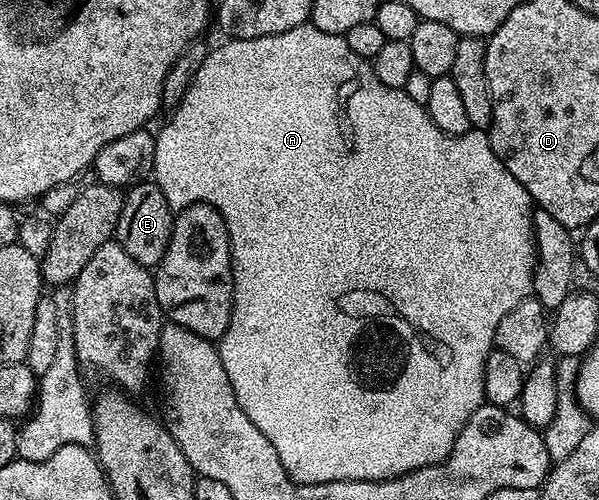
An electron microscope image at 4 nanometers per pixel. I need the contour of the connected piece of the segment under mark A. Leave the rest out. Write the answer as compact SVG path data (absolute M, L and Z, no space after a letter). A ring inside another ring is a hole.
M309 22L309 23L306 23L306 24L303 24L303 25L302 25L302 26L294 26L294 30L286 30L286 31L285 31L285 32L283 32L283 33L282 33L282 34L270 34L270 35L269 35L269 36L263 36L263 37L262 37L262 38L250 38L250 39L249 39L249 40L234 40L234 39L229 39L229 40L228 40L228 41L227 41L227 42L224 42L224 43L228 43L228 44L220 44L220 45L218 45L218 46L217 46L217 48L216 48L216 45L215 45L215 47L213 47L213 48L212 48L212 49L211 49L211 51L209 51L209 54L208 54L208 57L207 57L207 58L206 58L206 62L202 62L202 66L198 66L198 70L197 70L197 71L196 71L196 73L195 73L195 74L194 74L194 78L193 78L193 79L192 79L192 81L191 81L191 82L190 82L190 86L189 86L189 87L188 87L188 89L187 89L187 90L186 90L186 94L185 94L185 95L184 95L184 97L182 97L182 98L181 98L181 99L180 99L180 102L179 102L179 104L177 104L177 105L176 105L176 107L175 107L175 108L173 108L173 109L171 109L171 112L170 112L170 115L169 115L169 116L172 116L172 117L170 117L170 118L169 118L169 120L168 120L168 121L166 121L166 122L165 122L165 124L164 124L164 129L162 129L162 130L161 130L161 132L159 132L159 131L157 131L157 132L156 132L156 133L155 133L155 138L156 138L156 153L155 153L155 154L154 154L154 162L153 162L153 163L152 163L152 172L153 172L153 173L154 173L154 182L155 182L155 184L156 184L156 185L158 185L158 187L160 187L160 189L161 189L161 190L162 190L162 194L166 194L166 202L167 202L167 203L168 203L168 204L169 204L169 206L171 206L171 208L172 208L172 209L174 209L174 210L179 210L179 209L181 209L181 208L188 208L188 207L189 207L189 206L191 206L191 204L209 204L209 205L210 205L210 206L211 206L211 208L216 208L216 209L217 209L217 210L219 210L219 212L220 212L220 213L221 213L221 214L222 214L222 218L223 218L223 219L224 219L224 221L225 221L225 222L226 222L226 226L227 226L227 227L228 227L228 241L229 241L229 242L230 242L230 246L231 246L231 247L232 247L232 313L231 313L231 314L230 314L230 326L226 326L226 330L225 330L225 331L224 331L224 333L222 333L222 335L221 335L221 336L220 336L220 339L219 339L219 341L218 341L218 347L219 347L219 350L220 350L220 357L221 357L221 358L222 358L222 366L226 366L226 378L230 378L230 386L234 386L234 394L235 394L235 395L236 395L236 397L237 397L237 398L238 398L238 406L242 406L242 410L246 410L246 418L250 418L250 422L254 422L254 426L258 426L258 430L262 430L262 434L266 434L266 438L270 438L270 446L274 446L274 450L278 450L278 458L282 458L282 466L286 466L286 470L287 470L287 471L288 471L288 472L289 472L289 474L290 474L290 475L291 475L291 476L292 476L292 478L293 478L293 480L295 480L295 481L296 481L296 483L297 483L297 484L317 484L317 483L318 483L318 482L334 482L334 481L335 481L335 480L395 480L395 479L396 479L396 477L397 477L397 476L404 476L404 475L406 475L406 473L408 473L408 472L413 472L413 471L414 471L414 470L418 470L418 469L419 469L419 468L425 468L425 467L426 467L426 466L430 466L430 465L431 465L431 464L440 464L440 463L441 463L441 462L442 462L442 461L443 461L443 460L444 460L444 459L445 459L445 458L447 458L447 456L448 456L448 455L449 455L449 454L450 454L450 450L451 450L451 449L452 449L452 447L453 447L453 446L454 446L454 442L455 442L455 441L456 441L456 439L457 439L457 438L458 438L458 434L459 434L459 433L460 433L460 431L461 431L461 430L462 430L462 426L466 426L466 422L467 422L467 421L468 421L468 419L469 419L469 418L470 418L470 414L474 414L474 410L478 410L478 409L479 409L479 408L480 408L480 405L481 405L481 404L483 404L483 403L485 403L485 397L484 397L484 390L483 390L483 372L484 372L484 371L485 371L485 370L486 370L486 362L487 362L487 358L488 358L488 355L490 355L490 354L491 354L491 352L492 352L492 350L493 350L493 349L494 349L494 345L495 345L495 343L496 343L496 340L495 340L495 331L496 331L496 330L498 330L498 324L499 324L499 323L500 323L500 322L501 322L501 321L502 321L502 316L503 316L503 315L504 315L504 314L509 314L509 312L510 312L510 310L512 310L512 309L514 309L514 306L518 306L518 304L519 304L519 303L520 303L520 302L522 302L522 301L523 301L523 300L524 300L524 299L526 299L526 298L528 298L528 297L531 297L531 296L532 296L532 295L533 295L533 268L534 268L534 267L535 267L535 265L536 265L536 235L535 235L535 233L534 233L534 232L533 232L533 213L534 213L534 205L533 205L533 203L532 203L532 199L531 199L531 198L530 198L530 194L529 194L529 193L528 193L528 191L526 191L526 189L525 189L525 188L524 188L524 187L523 187L523 186L522 186L522 182L518 182L518 178L514 178L514 174L510 174L510 170L506 170L506 166L502 166L502 162L501 162L501 161L500 161L500 159L499 159L499 158L498 158L498 154L494 154L494 150L493 150L493 149L492 149L492 147L491 147L491 146L490 146L490 142L489 142L489 141L488 141L488 134L487 134L487 131L484 131L484 130L469 130L469 132L467 132L467 134L465 134L465 135L464 135L464 136L451 136L451 135L450 135L450 134L446 134L446 133L445 133L445 132L443 132L443 131L442 131L442 130L438 130L438 126L434 126L434 122L433 122L433 121L432 121L432 119L431 119L431 118L430 118L430 114L429 114L429 113L428 113L428 109L427 109L427 108L425 108L425 107L424 107L424 105L422 105L422 104L419 104L419 103L418 103L418 102L414 102L414 98L410 98L410 94L406 94L406 93L405 93L405 92L404 92L404 89L402 89L402 88L395 88L395 87L394 87L394 86L386 86L386 85L385 85L385 84L384 84L384 83L383 83L383 82L378 82L378 74L374 74L374 70L373 70L373 69L372 69L372 66L371 66L371 63L369 63L369 61L366 61L366 60L363 60L363 59L362 59L362 58L358 58L358 54L354 54L354 50L350 50L350 46L346 46L346 42L345 42L345 41L344 41L344 37L343 37L343 36L335 36L335 35L334 35L334 34L326 34L326 33L325 33L325 32L323 32L323 31L322 31L322 30L318 30L318 29L317 29L317 28L316 28L316 27L314 27L314 26L313 26L313 25L312 25L312 23L311 23L311 22Z

